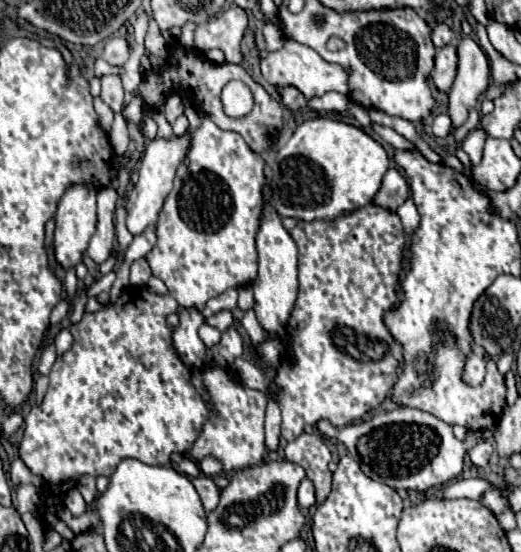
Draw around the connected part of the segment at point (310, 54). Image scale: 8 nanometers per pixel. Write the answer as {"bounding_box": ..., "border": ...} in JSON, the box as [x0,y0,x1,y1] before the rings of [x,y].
{"bounding_box":[261,40,349,98],"border":[[[287,40],[285,46],[277,52],[267,54],[261,60],[261,72],[265,76],[265,80],[273,86],[285,86],[285,84],[293,84],[295,88],[299,88],[307,98],[313,96],[323,96],[325,92],[341,92],[347,94],[349,92],[349,70],[345,70],[339,64],[331,64],[325,62],[313,48],[299,44],[295,40]]]}

